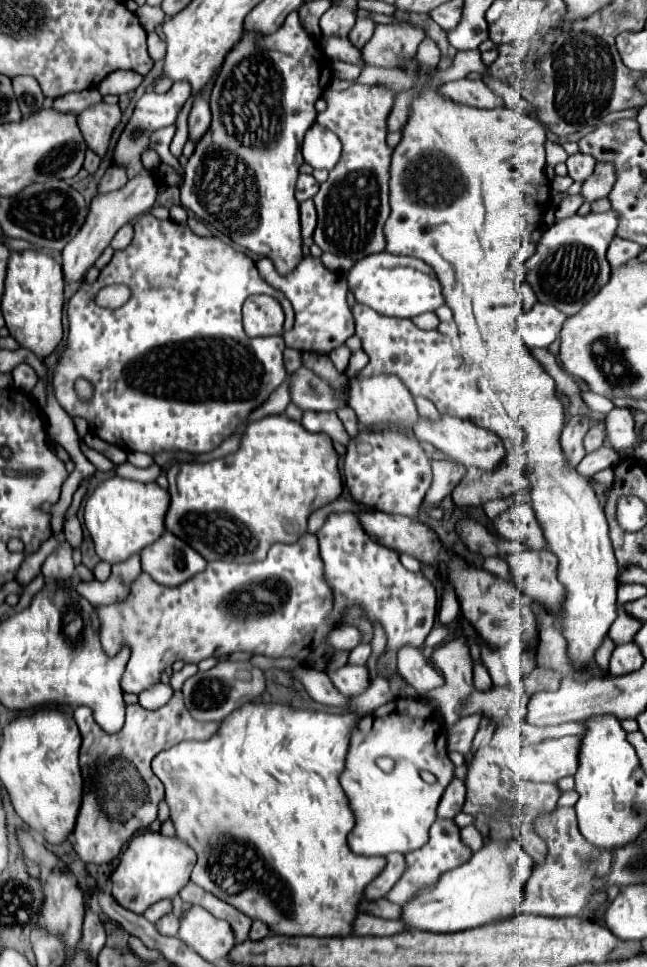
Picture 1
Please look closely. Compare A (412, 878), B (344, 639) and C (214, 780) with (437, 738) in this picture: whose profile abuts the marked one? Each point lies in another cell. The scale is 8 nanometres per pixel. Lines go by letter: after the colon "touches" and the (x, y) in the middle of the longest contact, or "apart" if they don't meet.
A: touches (425, 842)
B: apart
C: touches (348, 803)

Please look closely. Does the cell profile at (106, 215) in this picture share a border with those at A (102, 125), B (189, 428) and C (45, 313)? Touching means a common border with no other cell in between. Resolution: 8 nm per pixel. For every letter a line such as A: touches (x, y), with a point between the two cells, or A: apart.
A: apart
B: touches (140, 215)
C: touches (62, 272)

